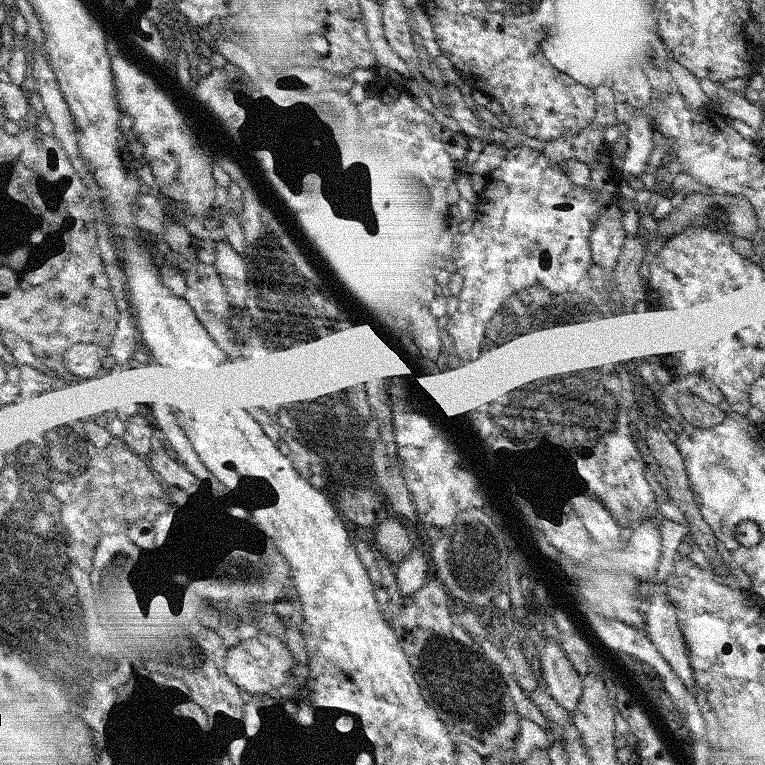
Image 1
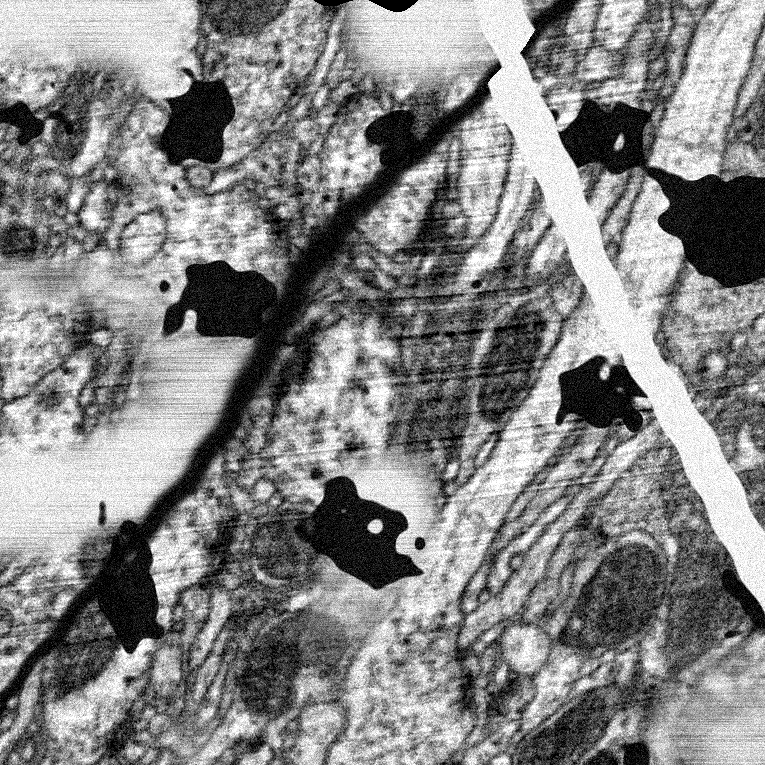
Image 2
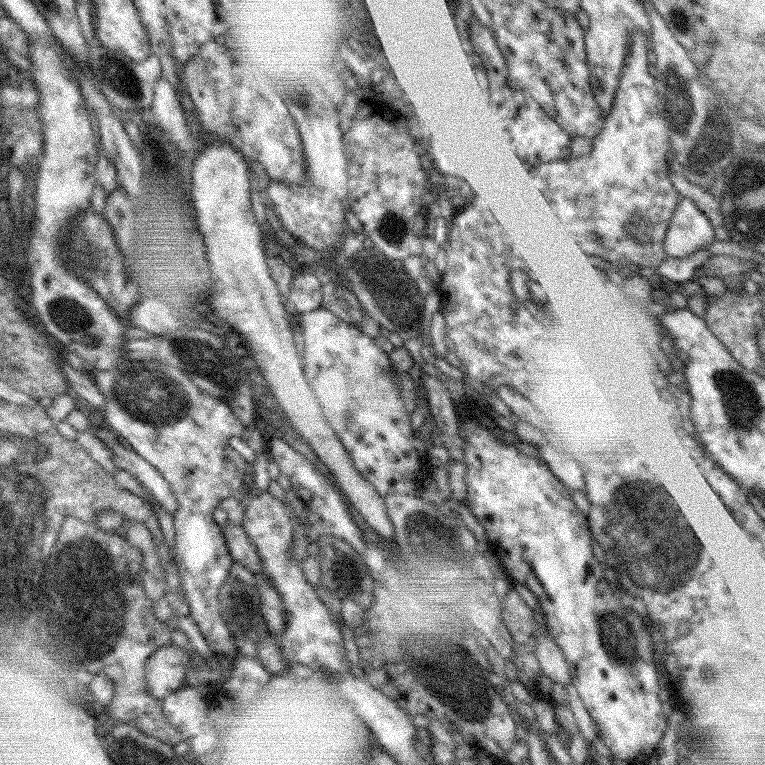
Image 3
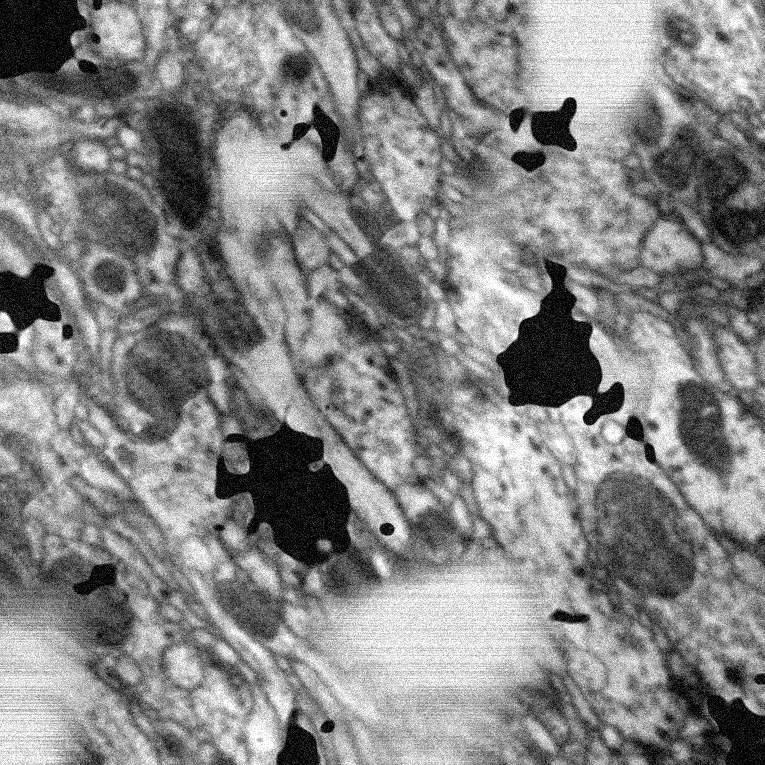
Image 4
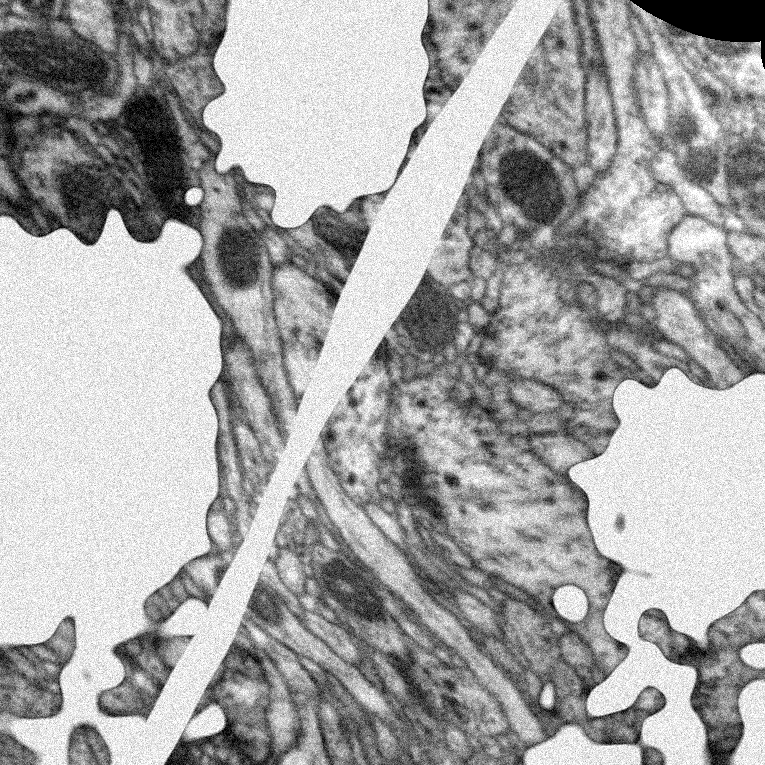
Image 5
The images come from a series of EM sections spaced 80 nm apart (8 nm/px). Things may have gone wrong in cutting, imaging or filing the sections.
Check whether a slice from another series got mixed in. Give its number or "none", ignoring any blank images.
none

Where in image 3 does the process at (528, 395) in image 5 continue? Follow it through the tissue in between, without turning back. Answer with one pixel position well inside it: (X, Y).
(525, 412)

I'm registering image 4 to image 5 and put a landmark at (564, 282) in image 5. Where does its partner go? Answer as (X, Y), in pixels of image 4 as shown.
(513, 262)

